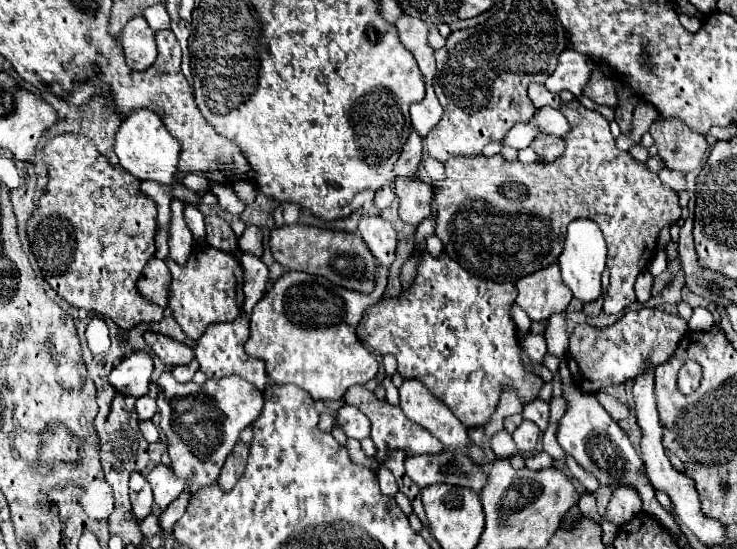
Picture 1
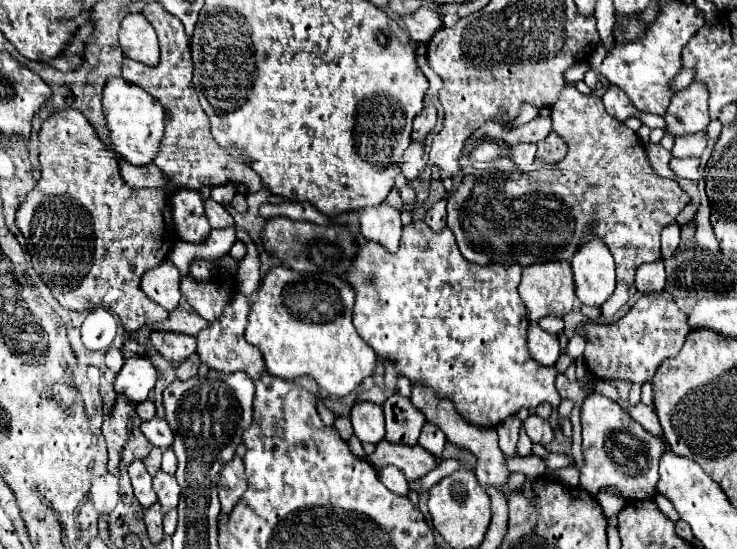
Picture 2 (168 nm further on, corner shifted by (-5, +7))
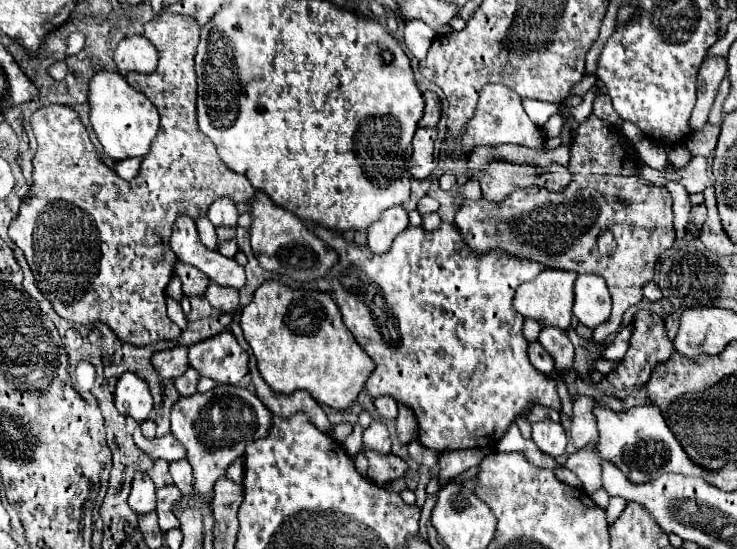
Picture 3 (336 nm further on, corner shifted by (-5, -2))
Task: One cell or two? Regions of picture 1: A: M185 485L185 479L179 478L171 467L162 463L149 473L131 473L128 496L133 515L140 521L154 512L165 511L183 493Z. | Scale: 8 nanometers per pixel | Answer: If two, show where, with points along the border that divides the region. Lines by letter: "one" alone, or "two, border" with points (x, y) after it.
A: two, border (145, 472), (145, 479), (152, 493), (155, 511)

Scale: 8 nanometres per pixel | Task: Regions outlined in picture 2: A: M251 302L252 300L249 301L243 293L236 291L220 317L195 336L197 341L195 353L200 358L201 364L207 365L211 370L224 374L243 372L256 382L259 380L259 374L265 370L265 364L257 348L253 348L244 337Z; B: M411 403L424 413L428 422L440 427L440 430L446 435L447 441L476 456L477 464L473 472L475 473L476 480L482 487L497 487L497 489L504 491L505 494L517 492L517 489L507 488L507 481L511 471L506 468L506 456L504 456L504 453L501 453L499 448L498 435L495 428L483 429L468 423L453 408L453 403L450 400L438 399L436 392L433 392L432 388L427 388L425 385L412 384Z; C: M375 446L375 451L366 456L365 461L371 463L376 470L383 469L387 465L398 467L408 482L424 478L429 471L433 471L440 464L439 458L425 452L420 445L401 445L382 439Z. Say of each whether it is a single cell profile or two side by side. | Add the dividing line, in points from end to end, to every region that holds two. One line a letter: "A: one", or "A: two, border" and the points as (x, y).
A: one
B: one
C: one

